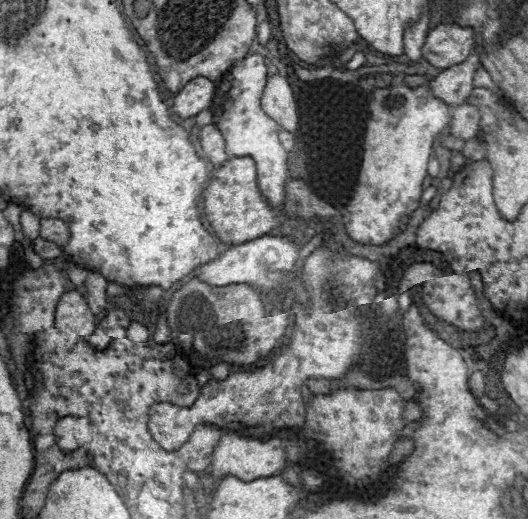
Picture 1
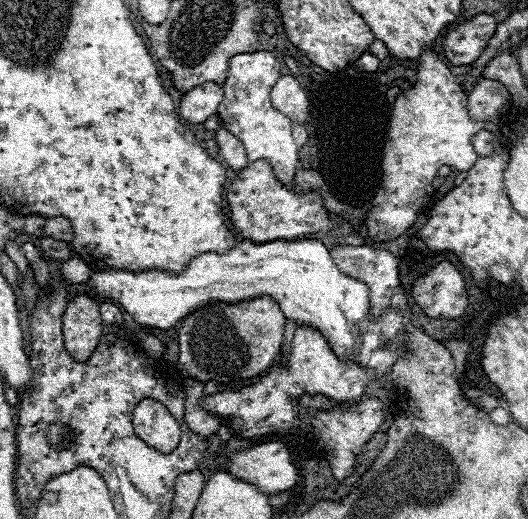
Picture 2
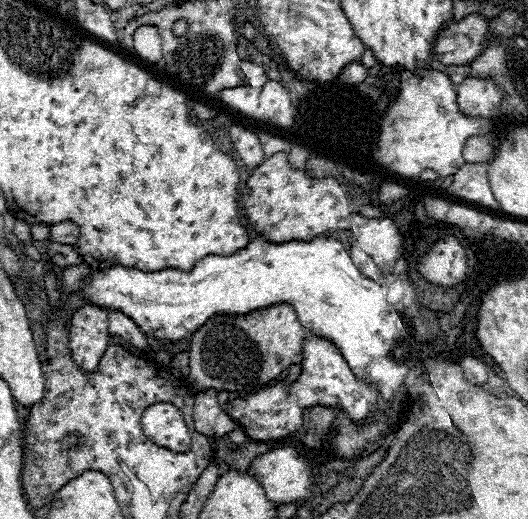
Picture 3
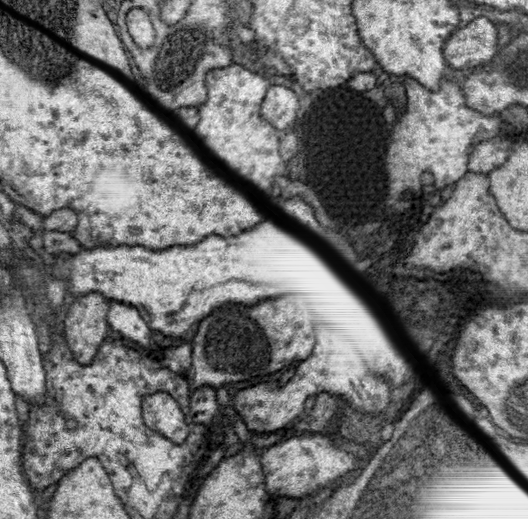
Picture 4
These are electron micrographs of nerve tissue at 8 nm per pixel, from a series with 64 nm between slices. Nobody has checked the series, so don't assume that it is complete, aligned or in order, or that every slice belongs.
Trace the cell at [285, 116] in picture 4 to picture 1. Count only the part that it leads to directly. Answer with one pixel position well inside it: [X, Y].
[279, 103]

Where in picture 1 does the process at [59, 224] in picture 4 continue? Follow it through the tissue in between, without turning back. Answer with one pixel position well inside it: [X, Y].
[52, 229]

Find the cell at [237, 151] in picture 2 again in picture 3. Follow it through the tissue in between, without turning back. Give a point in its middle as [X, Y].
[249, 148]

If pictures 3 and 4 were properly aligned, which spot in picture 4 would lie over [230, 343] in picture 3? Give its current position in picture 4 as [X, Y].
[233, 326]

